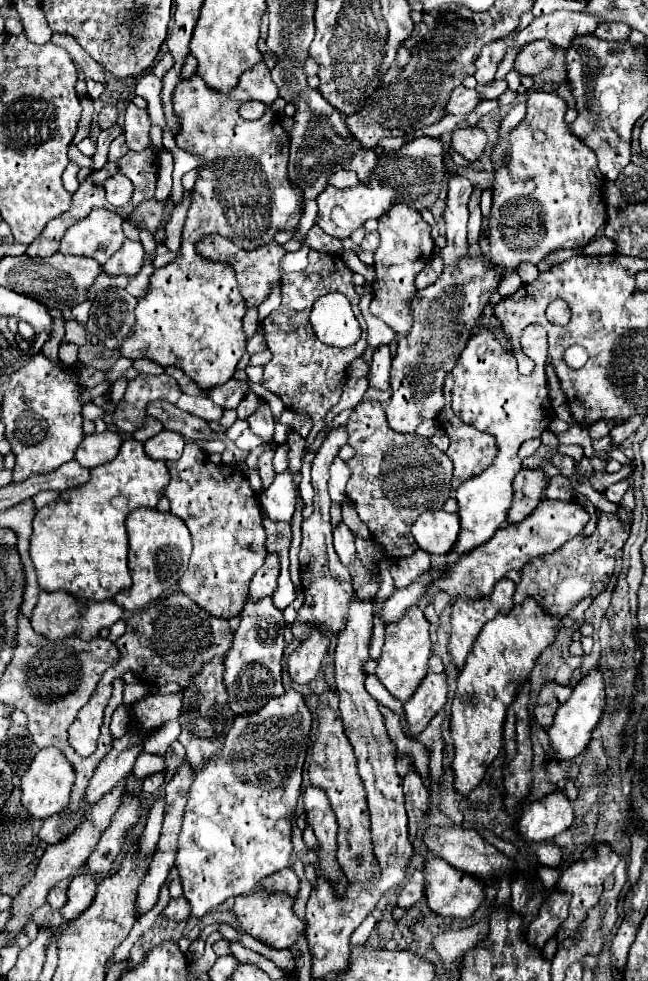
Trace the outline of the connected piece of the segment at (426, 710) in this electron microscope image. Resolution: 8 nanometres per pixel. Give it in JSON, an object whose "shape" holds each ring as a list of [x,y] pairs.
{"shape":[[[427,674],[421,686],[415,690],[413,698],[405,702],[405,716],[409,722],[411,734],[419,734],[425,730],[429,720],[443,710],[447,700],[447,674]]]}

